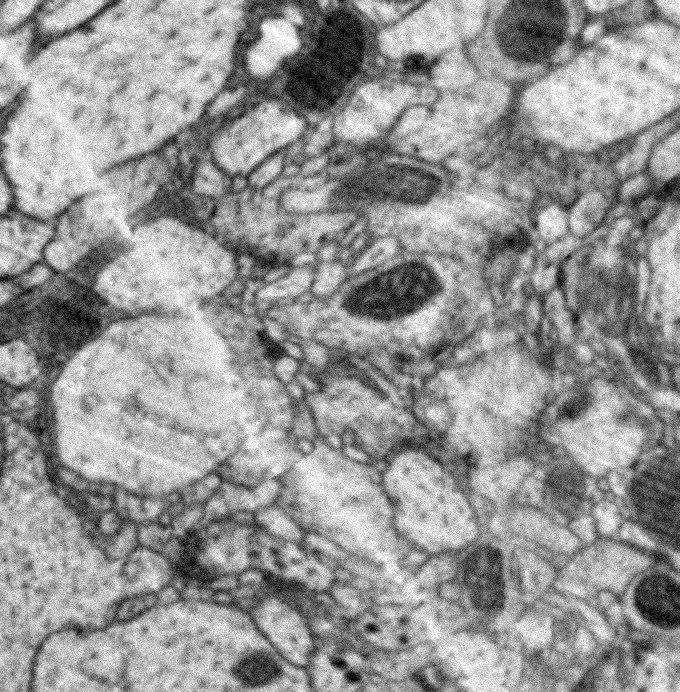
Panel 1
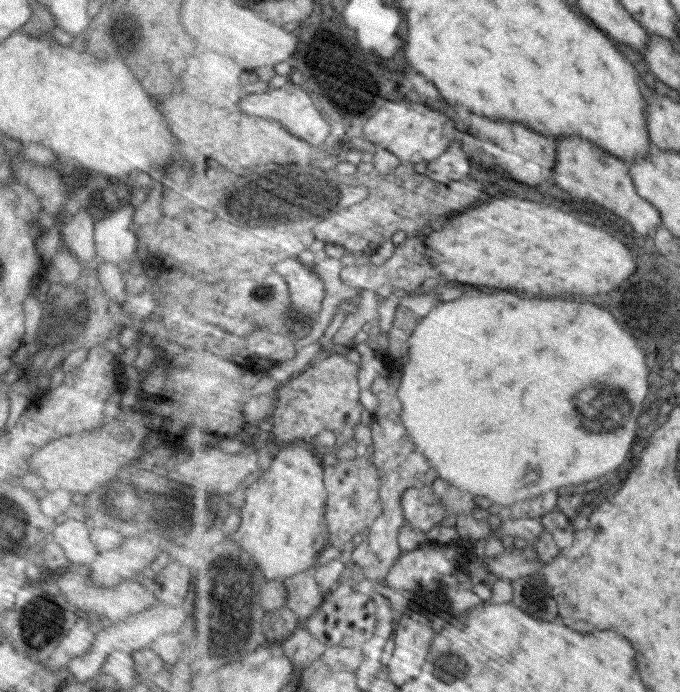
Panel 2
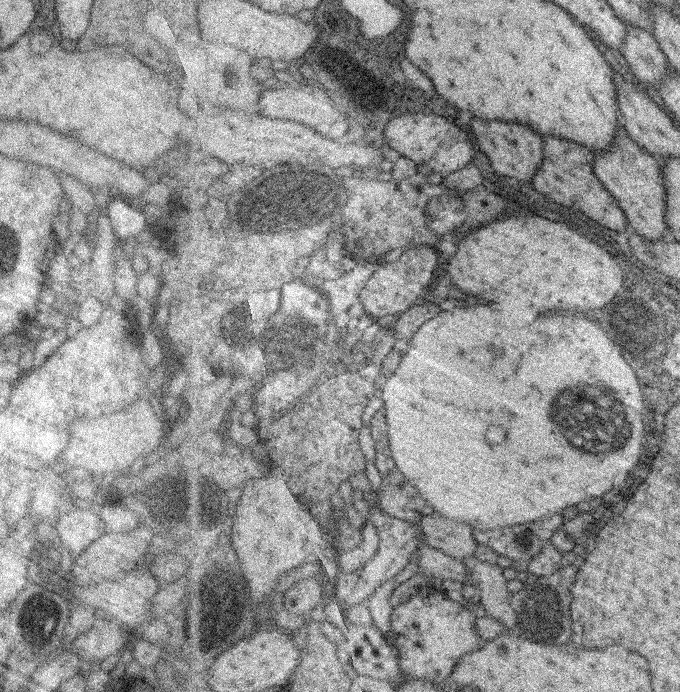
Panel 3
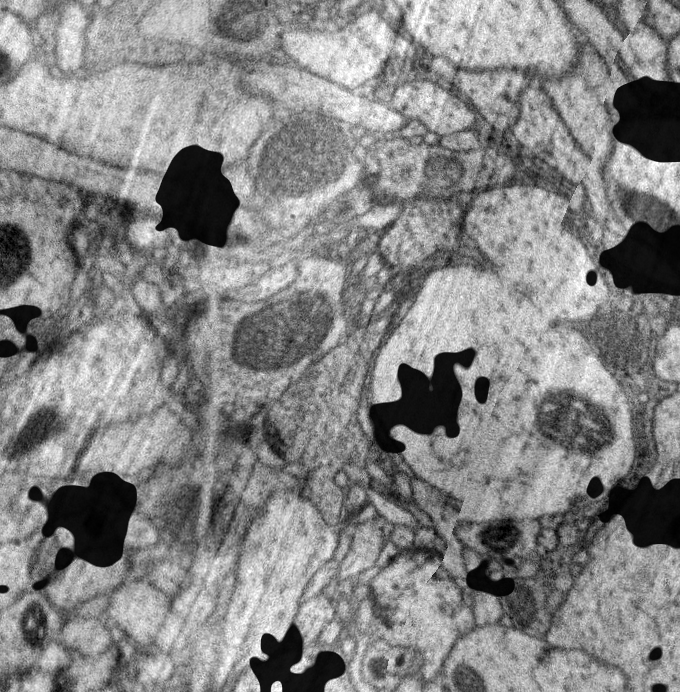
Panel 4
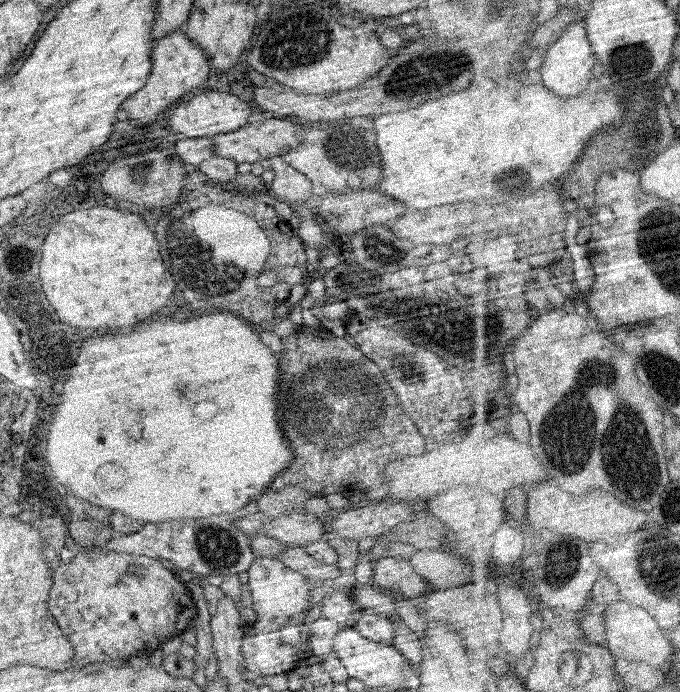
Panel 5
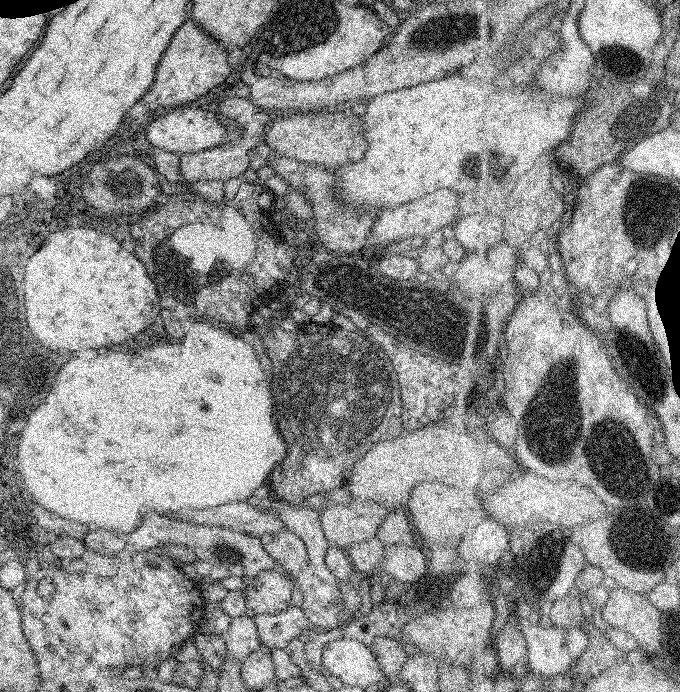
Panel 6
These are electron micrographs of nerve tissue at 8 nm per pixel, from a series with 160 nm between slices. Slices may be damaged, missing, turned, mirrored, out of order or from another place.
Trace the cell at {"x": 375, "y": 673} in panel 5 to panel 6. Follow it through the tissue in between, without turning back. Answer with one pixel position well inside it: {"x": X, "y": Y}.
{"x": 351, "y": 663}

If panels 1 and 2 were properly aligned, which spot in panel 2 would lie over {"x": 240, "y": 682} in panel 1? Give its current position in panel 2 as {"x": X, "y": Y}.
{"x": 444, "y": 675}

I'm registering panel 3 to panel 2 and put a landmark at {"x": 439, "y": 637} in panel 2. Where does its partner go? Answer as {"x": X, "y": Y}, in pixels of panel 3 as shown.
{"x": 448, "y": 666}

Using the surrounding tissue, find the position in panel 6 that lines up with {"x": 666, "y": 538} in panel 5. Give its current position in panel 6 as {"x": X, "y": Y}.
{"x": 655, "y": 525}

